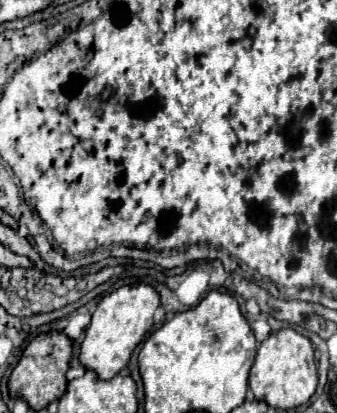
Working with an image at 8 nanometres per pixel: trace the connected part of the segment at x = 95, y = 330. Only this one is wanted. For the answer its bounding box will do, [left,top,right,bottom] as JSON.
[80,283,160,379]

